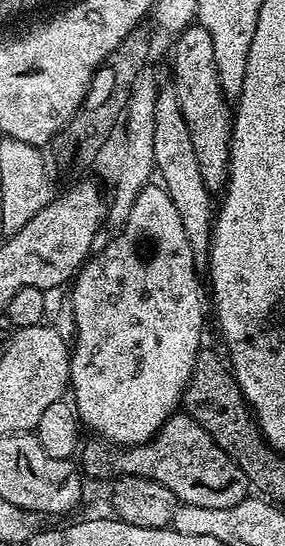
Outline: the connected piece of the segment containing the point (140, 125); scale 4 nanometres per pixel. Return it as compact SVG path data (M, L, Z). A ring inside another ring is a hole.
M151 69L139 73L131 89L130 99L125 110L125 122L123 128L127 133L125 151L123 153L123 166L117 175L117 185L113 193L113 199L109 201L108 214L104 220L104 230L116 233L128 222L129 212L133 209L133 203L144 186L150 182L151 173L155 171L154 135L155 135L155 103L159 93L159 80L157 81Z

